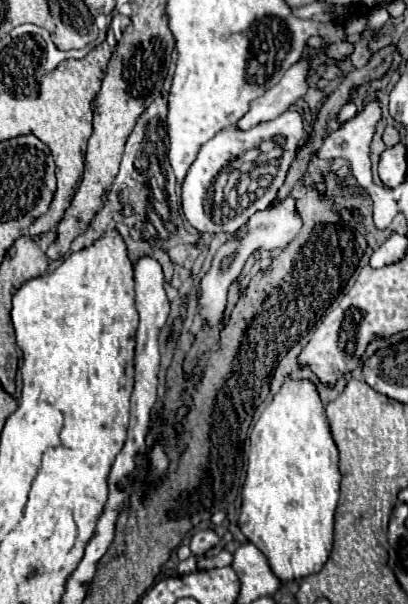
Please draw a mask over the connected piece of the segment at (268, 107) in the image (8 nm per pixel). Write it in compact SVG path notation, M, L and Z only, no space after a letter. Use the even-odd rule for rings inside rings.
M303 56L297 64L293 64L285 76L281 78L279 84L269 88L261 98L251 102L249 112L239 120L239 128L247 130L259 122L265 120L275 120L281 116L287 108L291 108L299 98L305 96L307 92L307 74L311 70L313 60L309 56Z

